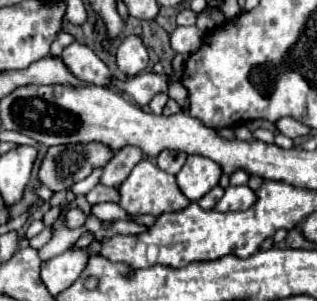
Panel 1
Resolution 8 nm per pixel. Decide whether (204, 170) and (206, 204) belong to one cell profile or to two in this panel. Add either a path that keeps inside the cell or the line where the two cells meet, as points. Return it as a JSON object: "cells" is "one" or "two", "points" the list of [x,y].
{"cells":"two","points":[[198,202],[208,191],[211,191],[219,184]]}

